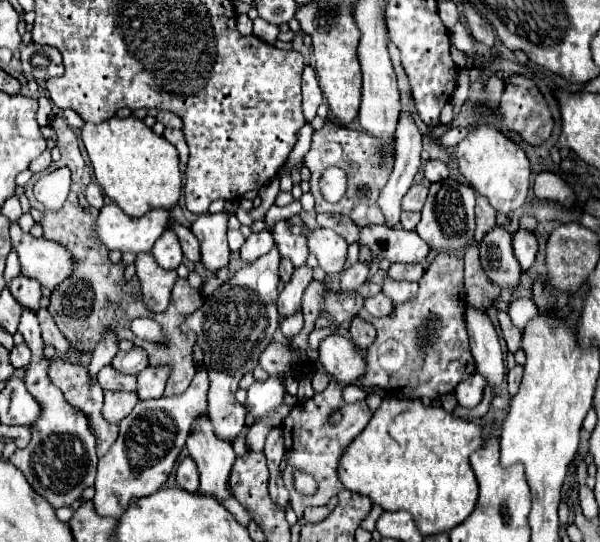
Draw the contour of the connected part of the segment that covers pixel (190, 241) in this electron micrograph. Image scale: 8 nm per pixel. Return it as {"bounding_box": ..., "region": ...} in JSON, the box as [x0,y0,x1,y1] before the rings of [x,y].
{"bounding_box":[168,222,200,262],"region":[[[172,222],[168,228],[178,236],[180,244],[182,244],[182,252],[186,254],[186,258],[192,260],[192,262],[198,262],[200,256],[198,256],[198,240],[196,240],[196,236],[186,226],[182,226],[178,222]]]}

